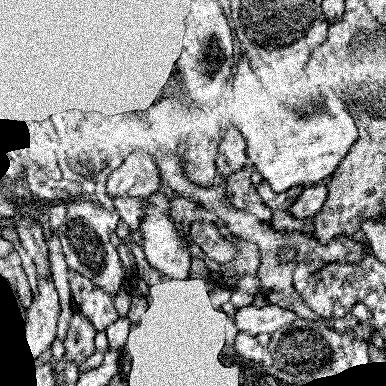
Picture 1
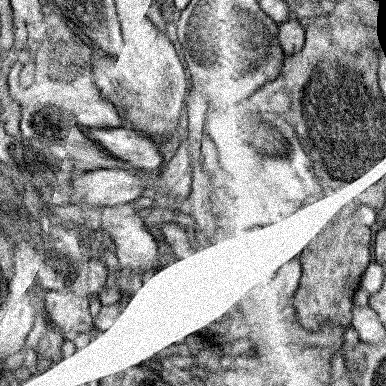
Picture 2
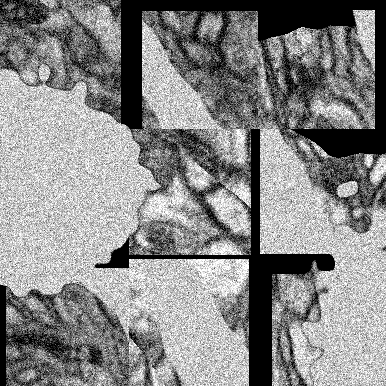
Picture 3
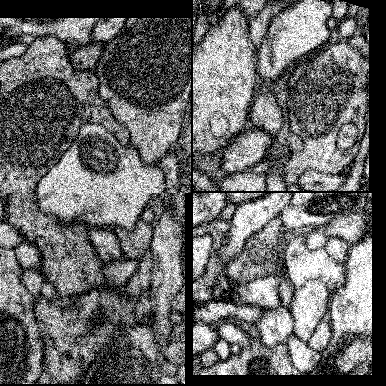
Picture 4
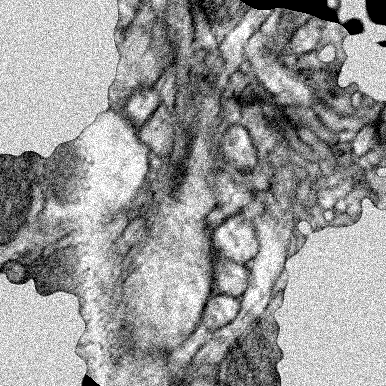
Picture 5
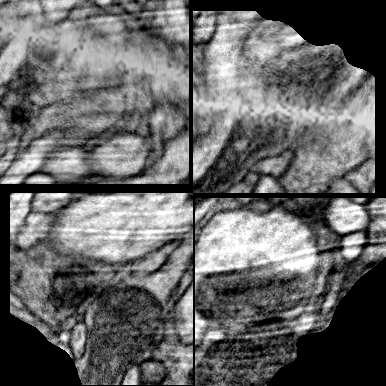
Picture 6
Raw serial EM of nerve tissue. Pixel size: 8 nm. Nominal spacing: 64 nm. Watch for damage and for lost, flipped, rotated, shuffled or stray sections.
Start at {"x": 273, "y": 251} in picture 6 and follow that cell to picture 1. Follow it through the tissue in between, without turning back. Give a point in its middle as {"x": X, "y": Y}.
{"x": 299, "y": 132}

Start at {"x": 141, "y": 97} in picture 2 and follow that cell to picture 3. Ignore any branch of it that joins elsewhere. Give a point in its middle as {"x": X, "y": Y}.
{"x": 203, "y": 265}

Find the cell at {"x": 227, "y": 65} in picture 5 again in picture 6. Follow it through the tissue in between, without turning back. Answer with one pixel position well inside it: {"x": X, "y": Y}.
{"x": 261, "y": 51}

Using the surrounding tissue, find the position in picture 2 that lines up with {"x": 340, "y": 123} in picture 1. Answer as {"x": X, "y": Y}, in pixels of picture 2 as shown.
{"x": 298, "y": 175}

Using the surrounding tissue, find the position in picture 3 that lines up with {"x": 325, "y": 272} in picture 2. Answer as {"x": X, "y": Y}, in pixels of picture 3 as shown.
{"x": 253, "y": 27}

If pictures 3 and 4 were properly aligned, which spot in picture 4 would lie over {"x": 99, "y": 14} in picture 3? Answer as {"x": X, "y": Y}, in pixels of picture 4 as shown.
{"x": 246, "y": 217}

